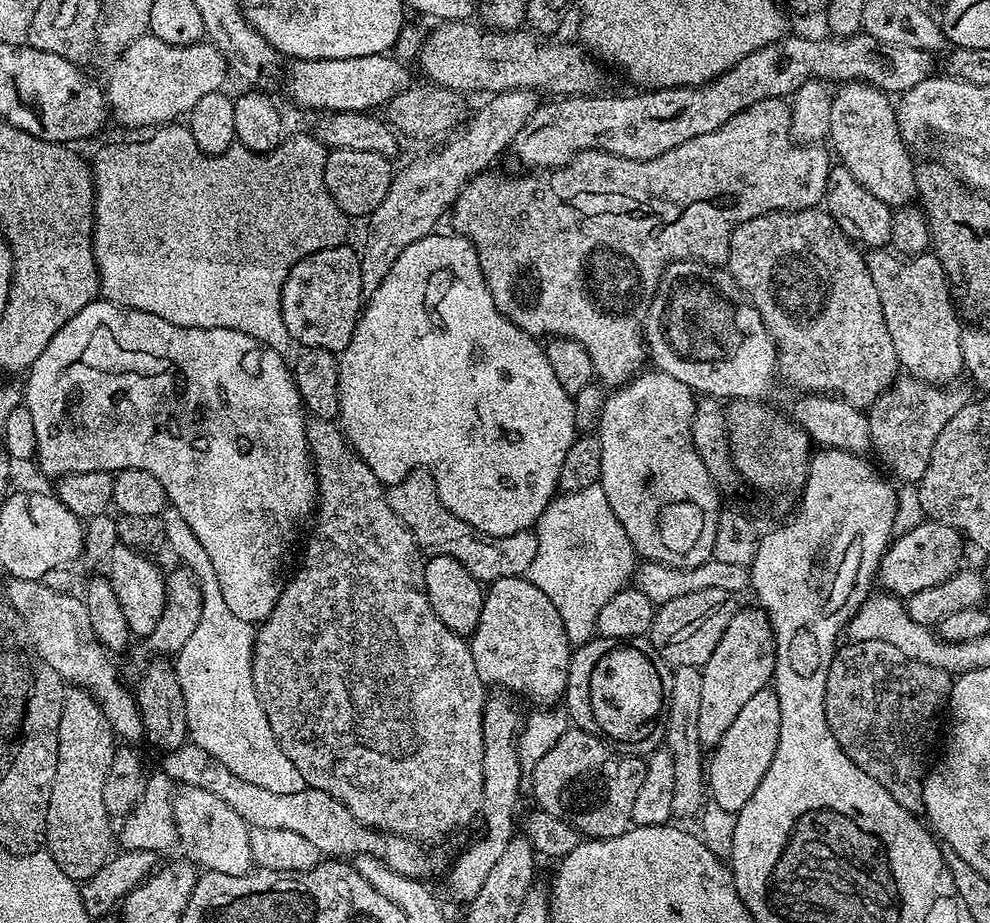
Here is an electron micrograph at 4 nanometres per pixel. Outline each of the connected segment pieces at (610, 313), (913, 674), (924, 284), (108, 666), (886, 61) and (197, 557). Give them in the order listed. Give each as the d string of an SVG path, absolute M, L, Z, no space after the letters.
M765 96L762 100L756 100L754 106L746 106L746 110L734 114L734 118L718 126L718 130L710 130L710 134L698 134L698 138L690 138L688 142L682 142L680 146L674 146L672 150L666 150L661 156L649 160L631 160L615 156L612 152L602 152L599 148L589 148L587 152L573 156L563 168L530 174L534 176L503 176L500 172L492 172L493 170L479 172L458 194L450 209L450 220L452 216L452 224L456 227L453 229L476 247L484 284L494 298L494 306L508 321L528 336L563 338L578 342L584 347L586 354L590 354L593 373L601 385L623 386L645 367L645 316L668 265L678 260L698 260L702 264L713 266L727 265L730 238L735 228L742 226L742 222L750 222L750 218L773 212L799 212L801 208L817 207L824 199L829 167L828 156L820 146L797 146L794 143L791 107L783 99Z
M882 641L848 642L845 648L843 645L837 651L836 657L832 659L830 674L826 678L826 722L830 726L838 746L842 746L846 758L850 758L850 762L854 762L854 766L858 766L858 770L866 770L866 774L870 774L870 778L874 778L874 782L878 782L878 786L886 786L886 790L890 790L890 794L894 798L894 802L898 802L898 806L902 806L907 812L913 814L920 814L924 811L924 778L930 772L930 761L933 759L932 747L936 744L936 731L940 728L940 715L945 715L948 697L952 694L952 681L953 677L938 666L930 666L926 662L916 662L912 658L906 658L897 647Z
M884 250L869 251L866 259L874 286L878 286L886 330L890 330L901 369L911 379L933 386L948 386L959 372L965 371L964 336L942 262L934 254L901 258Z
M12 578L7 582L7 603L22 618L28 636L32 639L32 647L38 655L60 675L61 680L84 688L93 696L117 737L125 736L128 742L136 742L132 740L138 738L140 740L144 726L136 697L121 684L120 676L112 665L113 657L95 636L83 599L79 595L71 596L68 592L55 592L40 580Z
M865 34L849 36L846 43L837 42L832 38L823 40L822 42L806 42L805 40L788 38L786 39L786 78L788 78L788 84L792 84L792 93L797 92L808 80L817 79L821 82L829 82L828 80L840 80L836 82L844 82L849 80L861 84L871 84L873 88L879 88L880 91L889 94L903 94L906 90L918 86L918 82L926 82L933 79L932 58L934 58L933 53L926 49L884 44L878 38Z
M167 505L159 517L177 561L200 581L202 594L198 630L190 634L186 646L182 646L174 656L178 685L185 699L191 743L218 758L218 762L222 762L226 770L238 774L242 782L262 786L262 790L271 793L296 794L302 791L306 787L302 774L298 774L294 762L290 762L282 746L278 746L256 693L252 677L253 625L242 622L242 618L236 617L226 602L222 602L222 590L218 590L218 578L214 578L214 565L177 508Z

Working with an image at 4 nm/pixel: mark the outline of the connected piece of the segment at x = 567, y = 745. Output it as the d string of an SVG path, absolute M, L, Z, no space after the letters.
M575 726L564 729L562 738L550 746L546 755L538 758L538 766L534 766L530 774L535 807L568 823L581 837L593 840L609 840L628 831L632 824L634 797L642 786L642 778L646 778L646 763L641 757L627 755Z

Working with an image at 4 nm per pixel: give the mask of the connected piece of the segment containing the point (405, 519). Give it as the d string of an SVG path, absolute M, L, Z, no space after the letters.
M419 467L409 472L406 478L391 485L386 495L390 510L394 510L394 514L398 514L402 523L412 531L412 537L416 539L421 549L431 550L433 553L449 556L462 562L462 566L470 570L475 580L491 582L498 578L524 576L530 562L534 562L538 554L535 531L529 530L509 536L489 538L476 532L474 526L462 522L462 518L450 514L442 498L438 498L436 483L426 468Z

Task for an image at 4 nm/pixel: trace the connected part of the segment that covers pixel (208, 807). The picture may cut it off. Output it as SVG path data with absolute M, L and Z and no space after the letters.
M184 785L188 789L188 820L181 822L180 812L172 812L176 822L176 838L179 847L184 847L183 855L193 864L209 872L245 876L253 867L252 851L248 834L249 825L228 805L225 800L194 786Z

